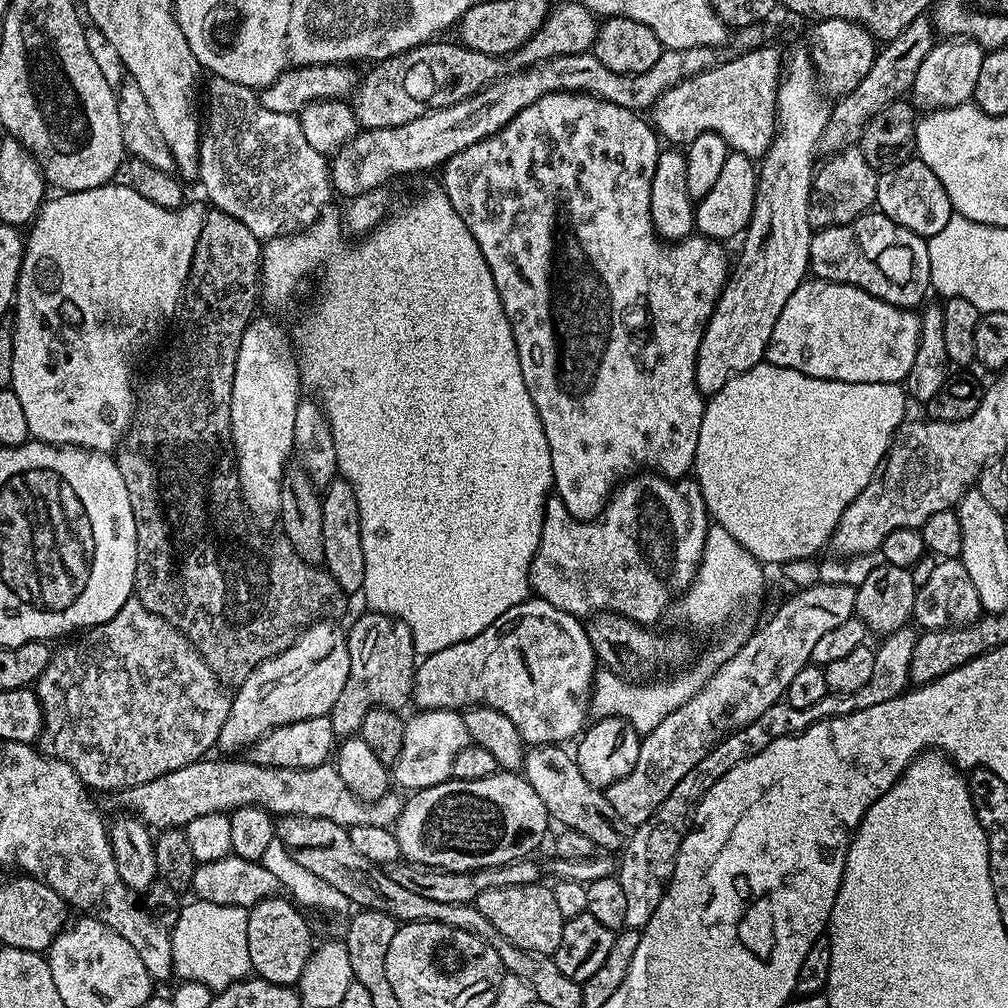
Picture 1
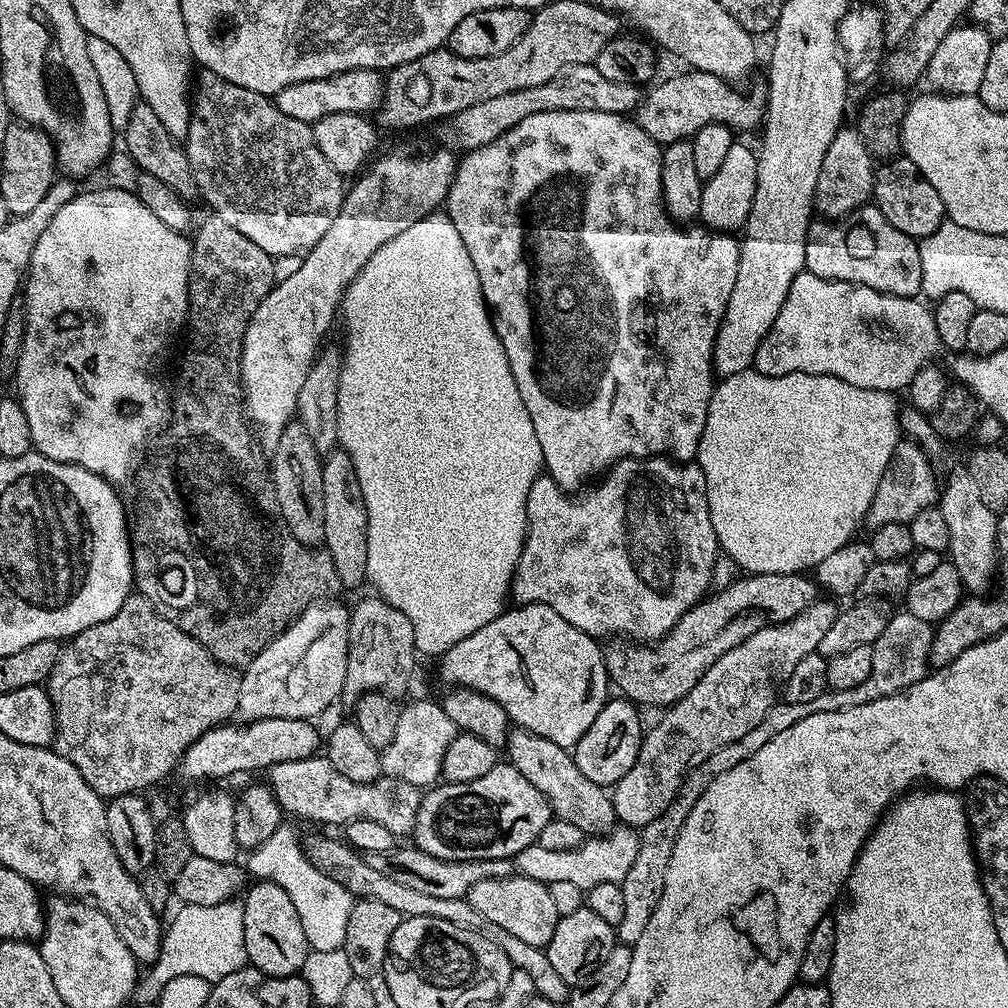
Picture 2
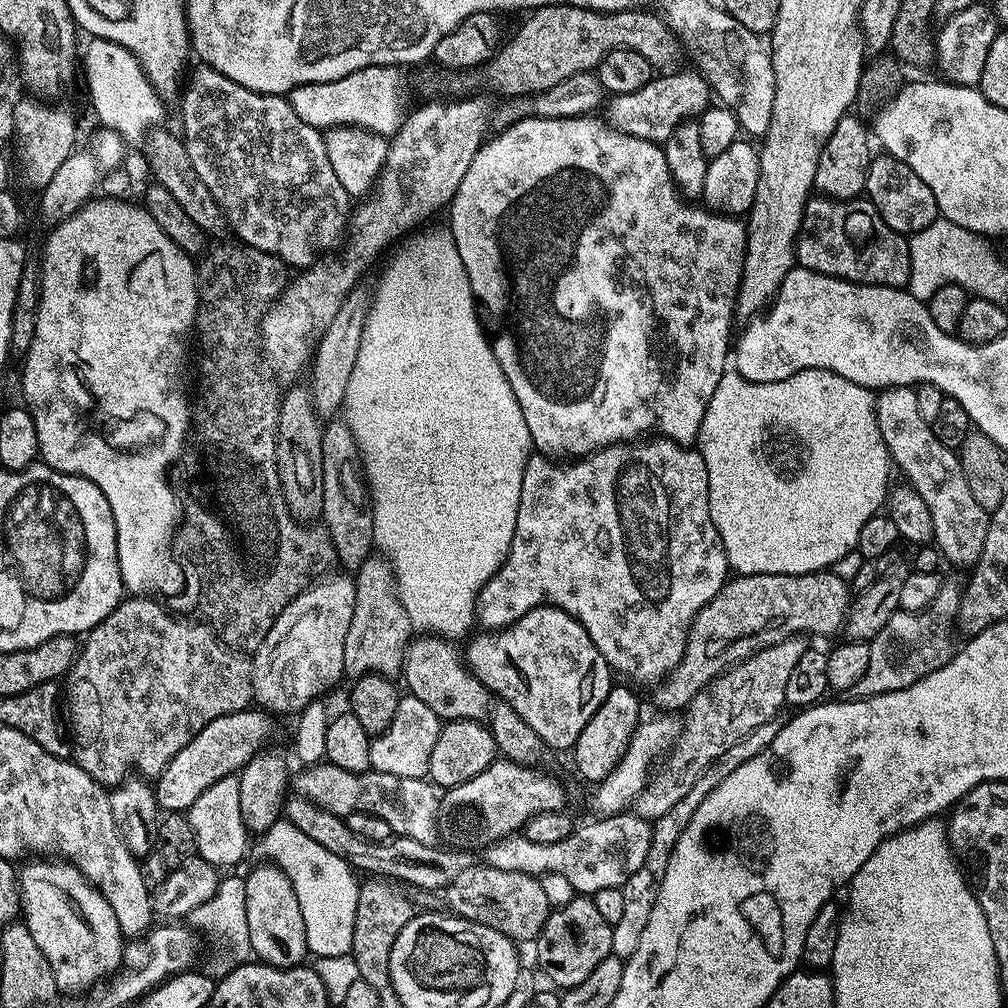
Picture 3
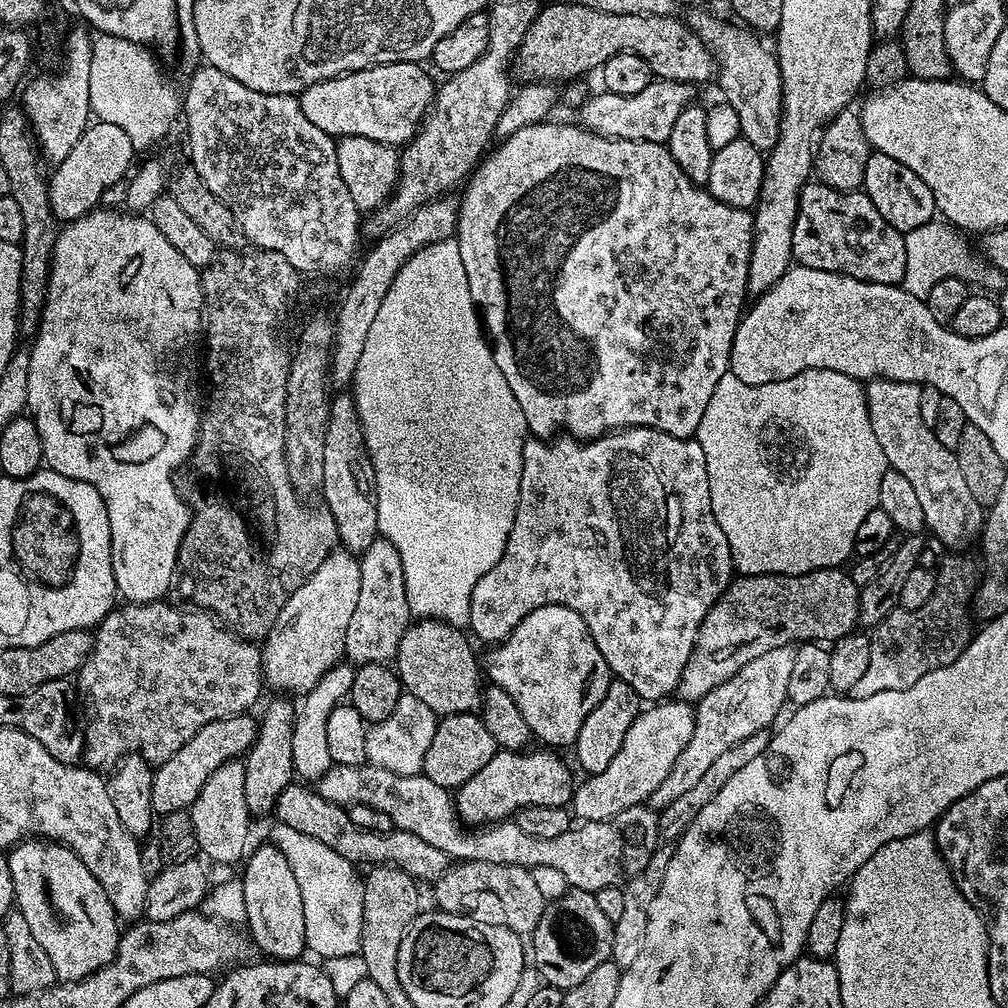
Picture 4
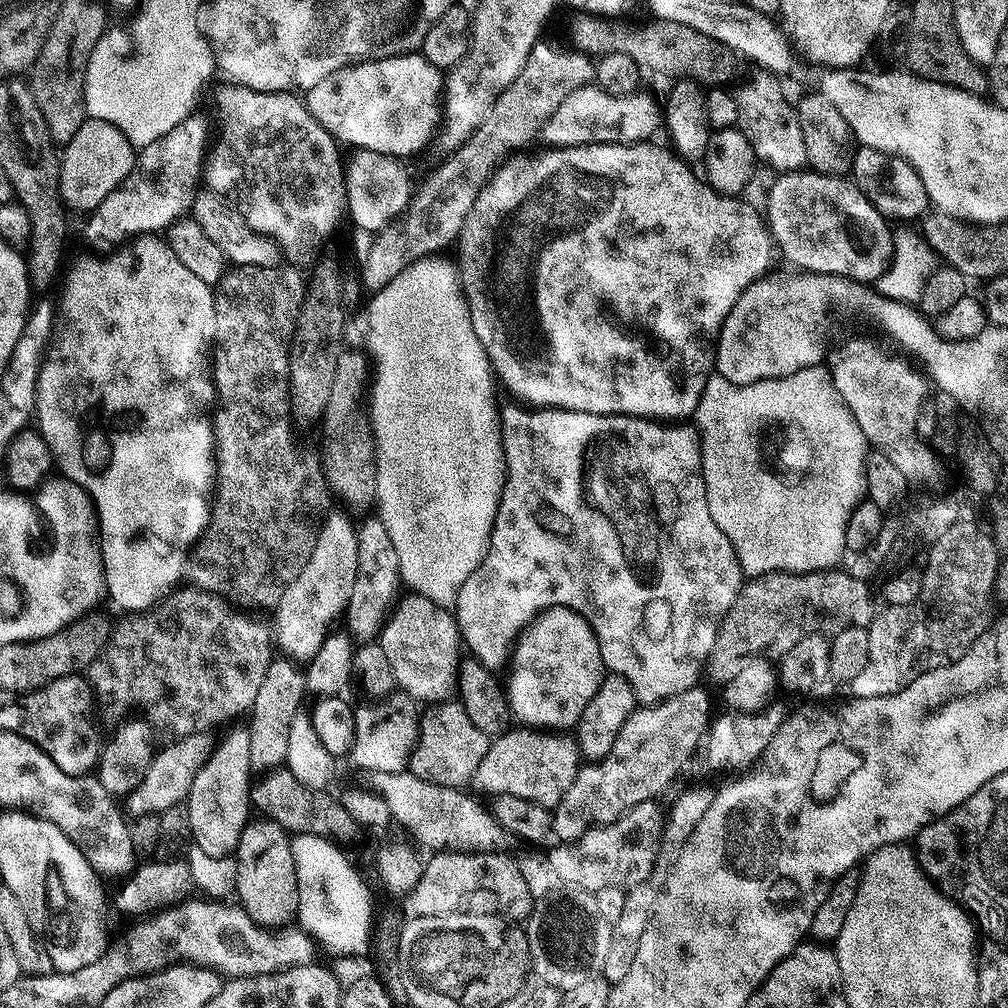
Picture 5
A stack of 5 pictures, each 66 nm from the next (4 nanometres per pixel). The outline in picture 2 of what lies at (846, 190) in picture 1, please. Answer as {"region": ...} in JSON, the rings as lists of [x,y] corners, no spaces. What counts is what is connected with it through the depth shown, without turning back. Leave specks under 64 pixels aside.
{"region":[[[841,127],[834,142],[830,142],[830,150],[826,150],[826,158],[822,158],[822,170],[818,170],[818,186],[814,208],[821,217],[839,220],[848,216],[856,208],[863,208],[873,199],[872,183],[876,177],[874,157],[855,127]]]}

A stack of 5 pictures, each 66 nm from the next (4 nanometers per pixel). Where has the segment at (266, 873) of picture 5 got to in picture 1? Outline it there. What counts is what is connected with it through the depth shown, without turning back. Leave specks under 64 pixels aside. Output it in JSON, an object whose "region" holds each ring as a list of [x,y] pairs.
{"region":[[[280,894],[271,896],[268,900],[258,901],[252,908],[247,909],[247,913],[246,933],[251,971],[262,980],[295,985],[302,974],[302,966],[306,966],[306,958],[314,947],[312,932],[304,921],[305,913],[291,899]]]}

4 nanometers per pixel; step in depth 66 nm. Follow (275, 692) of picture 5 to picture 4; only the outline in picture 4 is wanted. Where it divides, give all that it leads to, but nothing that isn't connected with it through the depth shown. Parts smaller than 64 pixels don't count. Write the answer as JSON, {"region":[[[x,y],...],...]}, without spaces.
{"region":[[[272,698],[264,708],[264,717],[259,717],[256,740],[243,757],[244,781],[246,782],[246,806],[253,817],[264,816],[275,809],[278,794],[294,780],[294,755],[291,749],[292,724],[296,708],[288,698]]]}

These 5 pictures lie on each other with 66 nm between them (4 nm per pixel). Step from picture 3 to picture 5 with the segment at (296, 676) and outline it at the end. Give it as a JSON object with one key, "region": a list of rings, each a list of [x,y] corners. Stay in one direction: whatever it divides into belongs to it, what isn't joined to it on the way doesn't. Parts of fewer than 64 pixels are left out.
{"region":[[[329,511],[320,528],[314,554],[297,576],[287,581],[279,604],[274,609],[274,644],[292,662],[309,662],[333,631],[332,623],[348,611],[350,594],[354,590],[354,578],[358,574],[357,527],[347,520],[343,511]]]}

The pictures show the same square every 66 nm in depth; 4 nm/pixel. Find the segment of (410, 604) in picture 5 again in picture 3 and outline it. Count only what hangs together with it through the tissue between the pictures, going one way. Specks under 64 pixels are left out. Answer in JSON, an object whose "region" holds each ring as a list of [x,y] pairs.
{"region":[[[416,638],[408,645],[408,655],[404,658],[404,666],[402,669],[402,680],[408,683],[407,691],[411,695],[416,696],[422,702],[426,702],[426,706],[430,706],[430,710],[434,710],[434,714],[440,717],[441,721],[449,720],[479,720],[487,721],[491,717],[494,707],[494,697],[490,689],[482,683],[482,681],[472,675],[468,671],[462,656],[456,653],[457,645],[449,642],[444,638]]]}

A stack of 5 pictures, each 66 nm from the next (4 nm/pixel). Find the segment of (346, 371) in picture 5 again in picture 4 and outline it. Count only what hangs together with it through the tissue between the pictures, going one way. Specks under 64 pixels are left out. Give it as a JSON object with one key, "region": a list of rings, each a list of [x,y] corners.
{"region":[[[351,395],[334,396],[328,406],[326,426],[326,451],[322,454],[322,504],[330,510],[336,527],[336,539],[345,552],[359,554],[367,550],[370,542],[378,538],[378,510],[376,509],[376,479],[368,451],[364,445],[364,435],[360,430],[360,419],[356,413],[356,403]]]}

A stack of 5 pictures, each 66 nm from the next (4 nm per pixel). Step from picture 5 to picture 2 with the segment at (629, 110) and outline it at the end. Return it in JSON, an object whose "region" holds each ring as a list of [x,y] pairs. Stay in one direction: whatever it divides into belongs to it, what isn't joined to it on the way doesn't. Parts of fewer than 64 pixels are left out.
{"region":[[[684,70],[681,76],[672,76],[657,88],[649,87],[635,109],[634,119],[650,138],[663,146],[679,140],[687,140],[707,123],[722,123],[733,130],[752,128],[761,123],[762,104],[752,96],[735,92],[727,80],[709,72]]]}

